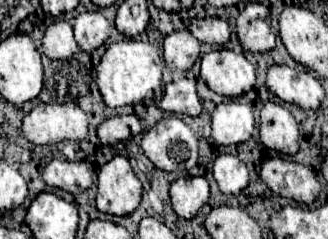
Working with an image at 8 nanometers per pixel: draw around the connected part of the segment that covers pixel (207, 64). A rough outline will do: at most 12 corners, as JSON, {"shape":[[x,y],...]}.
{"shape":[[236,51],[202,57],[200,77],[218,95],[254,89],[254,65]]}

